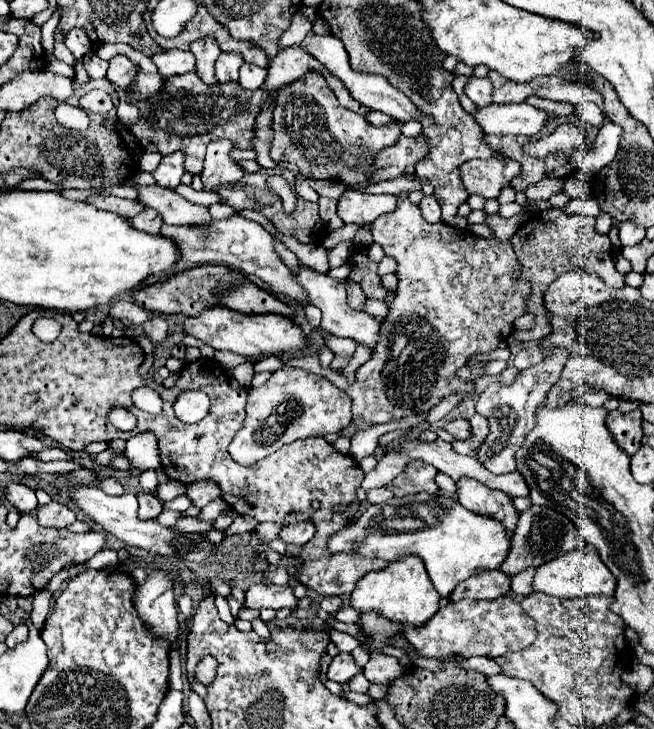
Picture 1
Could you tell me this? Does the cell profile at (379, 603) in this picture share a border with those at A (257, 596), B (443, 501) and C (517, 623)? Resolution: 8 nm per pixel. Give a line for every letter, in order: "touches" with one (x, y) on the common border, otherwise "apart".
A: apart
B: touches (424, 568)
C: touches (425, 624)

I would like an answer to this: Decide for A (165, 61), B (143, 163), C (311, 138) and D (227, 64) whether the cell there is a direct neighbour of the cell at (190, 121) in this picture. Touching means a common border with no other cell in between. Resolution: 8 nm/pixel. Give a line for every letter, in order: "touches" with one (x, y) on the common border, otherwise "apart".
A: touches (180, 74)
B: touches (151, 151)
C: touches (276, 99)
D: touches (227, 80)

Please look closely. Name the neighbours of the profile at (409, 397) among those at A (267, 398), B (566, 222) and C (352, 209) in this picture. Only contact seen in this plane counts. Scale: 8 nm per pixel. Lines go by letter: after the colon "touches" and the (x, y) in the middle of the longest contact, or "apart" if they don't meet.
A: touches (351, 401)
B: touches (528, 280)
C: touches (388, 213)

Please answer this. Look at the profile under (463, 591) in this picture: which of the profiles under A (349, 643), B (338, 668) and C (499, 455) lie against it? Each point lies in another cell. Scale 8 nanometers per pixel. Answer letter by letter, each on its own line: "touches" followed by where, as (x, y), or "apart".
A: apart
B: apart
C: apart

